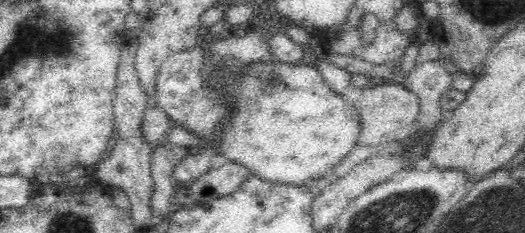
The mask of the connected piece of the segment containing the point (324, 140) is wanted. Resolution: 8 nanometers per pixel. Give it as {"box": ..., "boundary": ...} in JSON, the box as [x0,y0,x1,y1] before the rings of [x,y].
{"box":[219,57,361,185],"boundary":[[[234,57],[226,58],[220,64],[223,67],[223,71],[227,73],[225,75],[225,82],[229,84],[228,95],[231,95],[231,103],[235,103],[235,115],[226,117],[223,120],[223,125],[219,128],[219,152],[221,156],[225,156],[230,162],[243,165],[249,169],[251,175],[260,177],[265,181],[269,181],[272,184],[282,185],[306,185],[311,183],[323,183],[323,176],[333,168],[337,167],[342,161],[349,156],[353,147],[357,145],[357,139],[361,133],[361,120],[359,112],[355,106],[348,105],[343,99],[343,95],[333,91],[325,80],[322,78],[320,71],[314,64],[298,62],[298,63],[285,63],[273,58],[266,60],[259,60],[256,62],[250,62],[249,64],[242,64],[240,60]]]}

